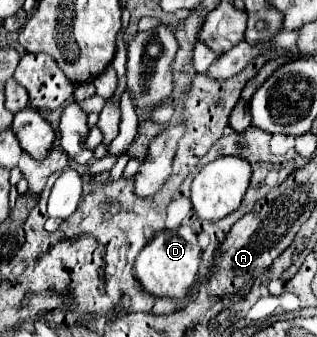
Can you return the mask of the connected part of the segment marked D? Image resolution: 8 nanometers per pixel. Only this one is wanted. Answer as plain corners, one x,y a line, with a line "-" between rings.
181,225
177,229
159,231
137,255
135,261
135,277
139,283
155,297
167,299
181,299
189,293
197,269
201,261
201,247
197,245
197,235
189,225

